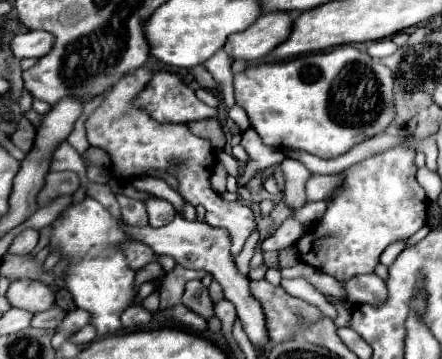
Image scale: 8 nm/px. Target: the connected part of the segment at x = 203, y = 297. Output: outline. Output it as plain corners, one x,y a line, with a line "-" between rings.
191,280
185,286
185,294
183,294
183,304
187,308
191,308
193,312
197,312
199,316
203,316
205,320
213,318
213,302
207,298
207,288
201,284
201,280

